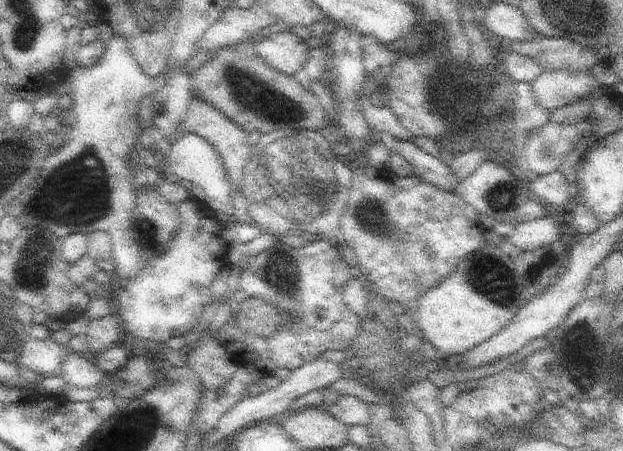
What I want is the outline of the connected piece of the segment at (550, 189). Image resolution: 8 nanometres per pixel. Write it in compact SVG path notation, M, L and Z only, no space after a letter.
M559 170L537 177L530 185L535 198L545 204L556 204L560 208L573 204L567 180Z

